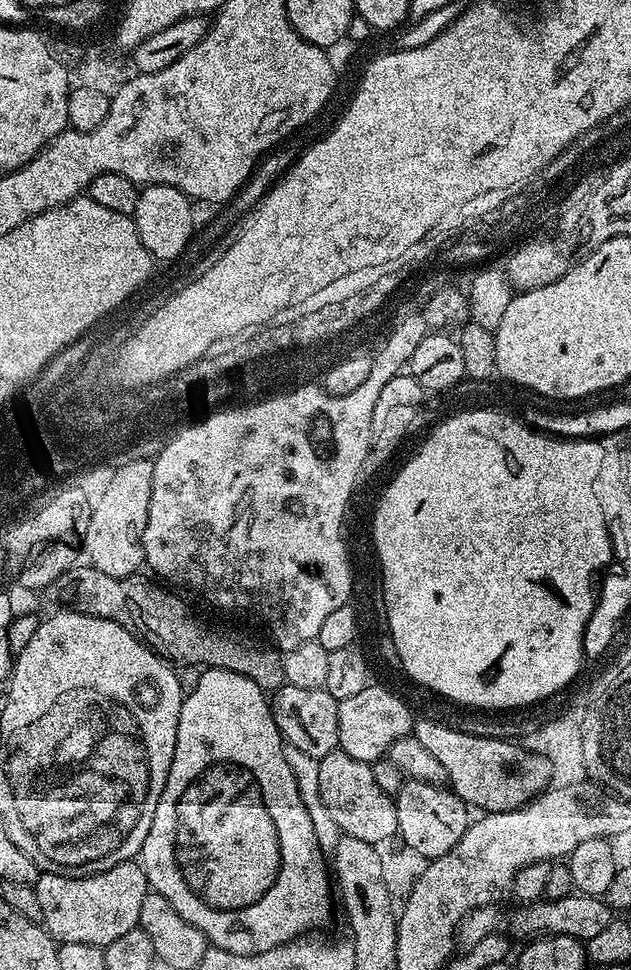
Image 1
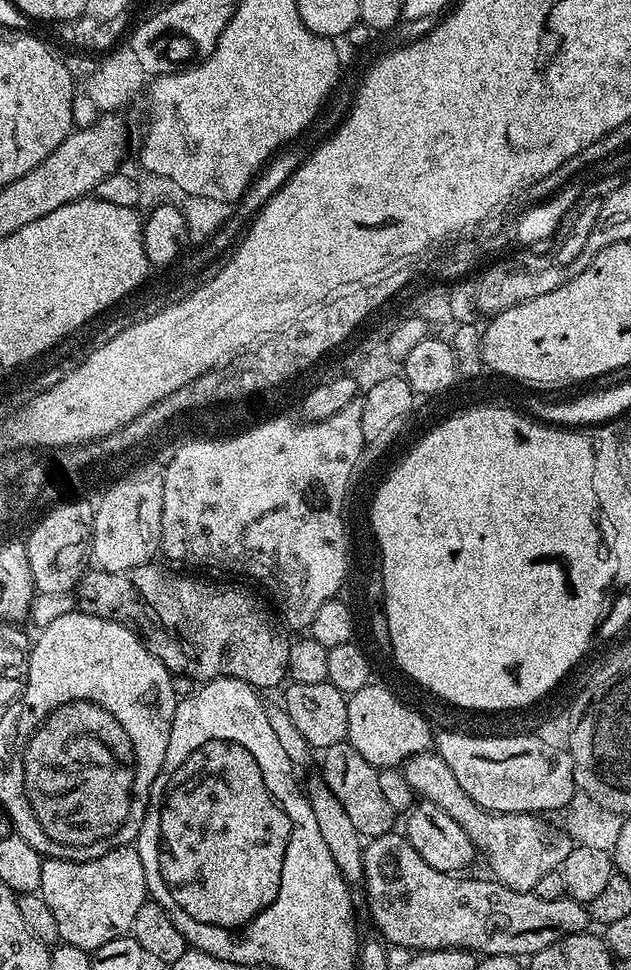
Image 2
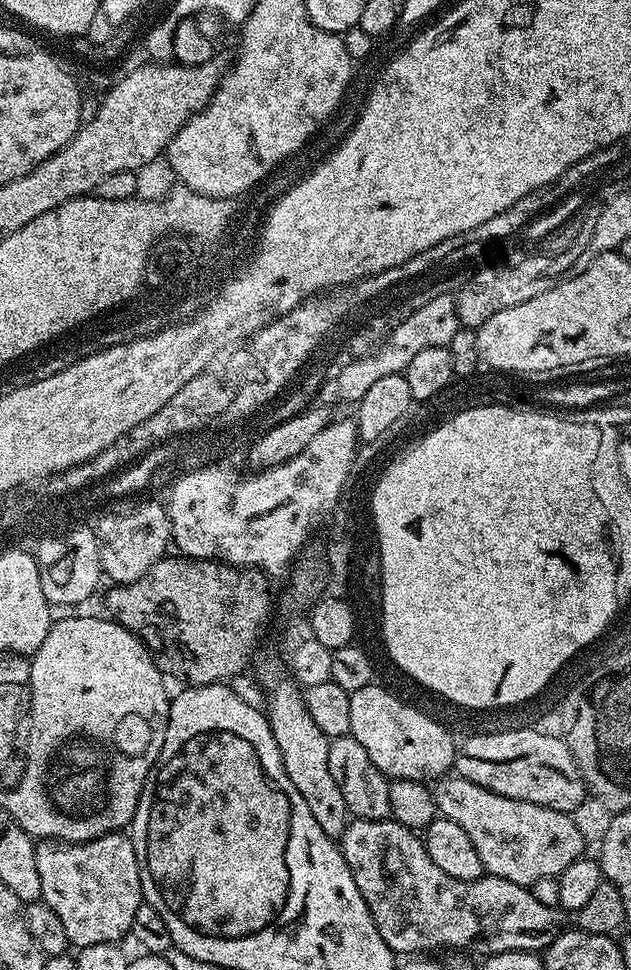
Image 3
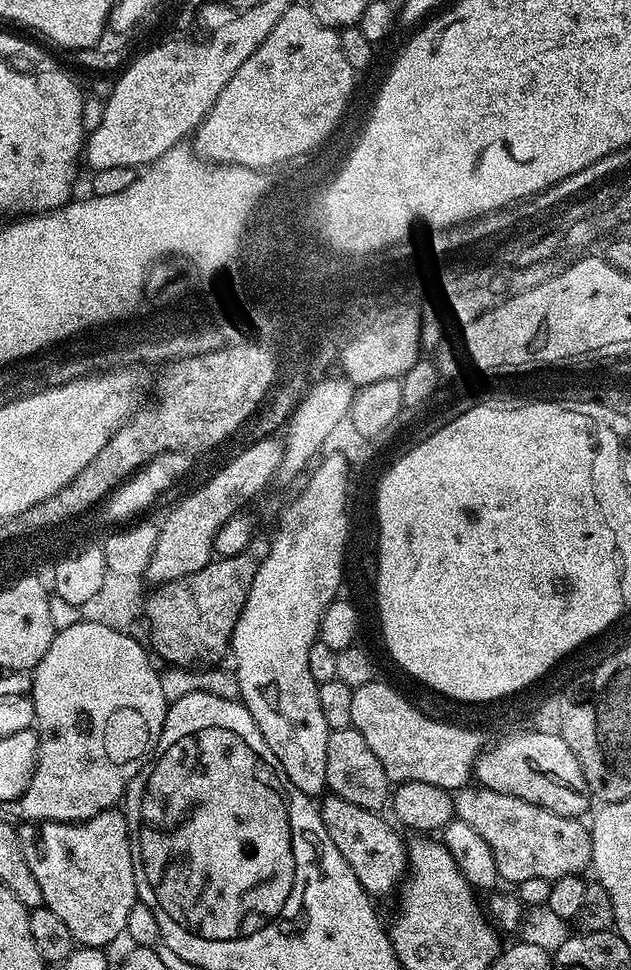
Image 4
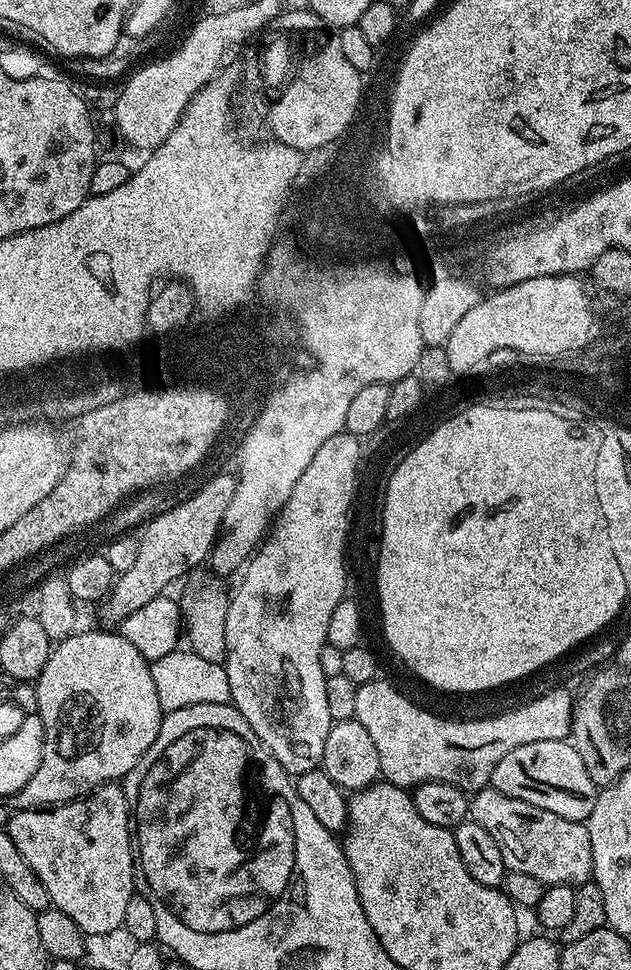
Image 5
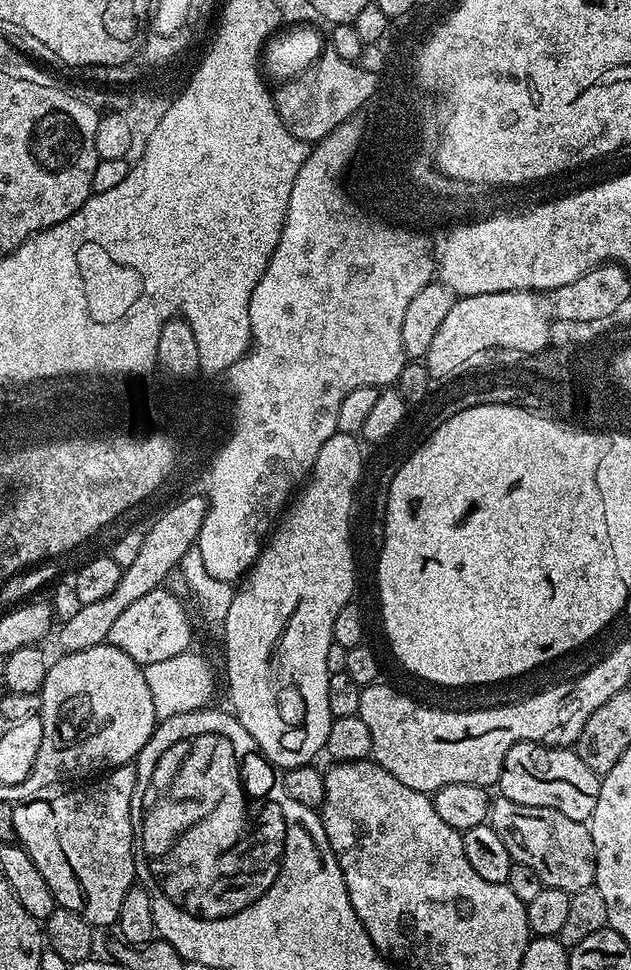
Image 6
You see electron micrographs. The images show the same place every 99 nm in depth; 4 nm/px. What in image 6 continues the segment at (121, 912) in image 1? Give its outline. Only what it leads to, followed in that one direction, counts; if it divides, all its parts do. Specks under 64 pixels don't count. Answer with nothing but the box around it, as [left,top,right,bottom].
[12,764,136,929]

